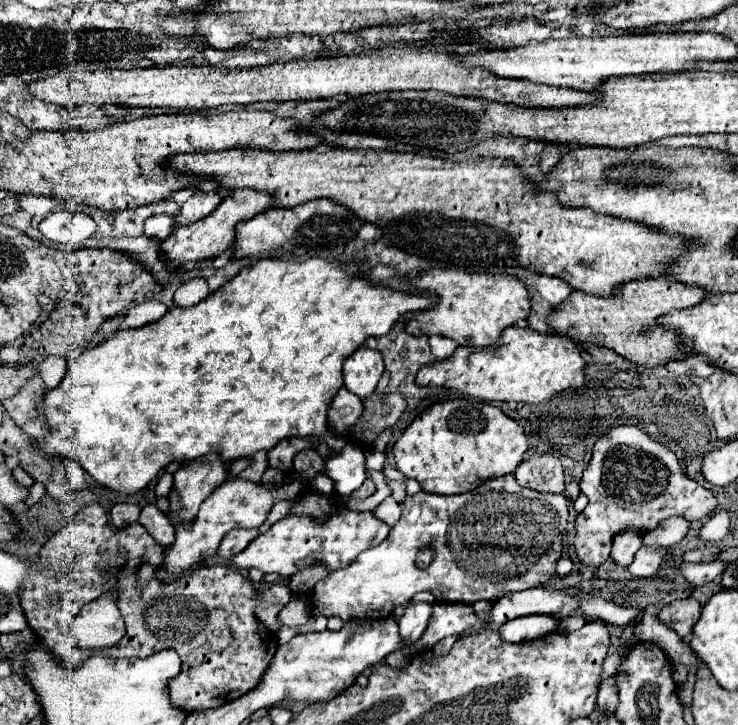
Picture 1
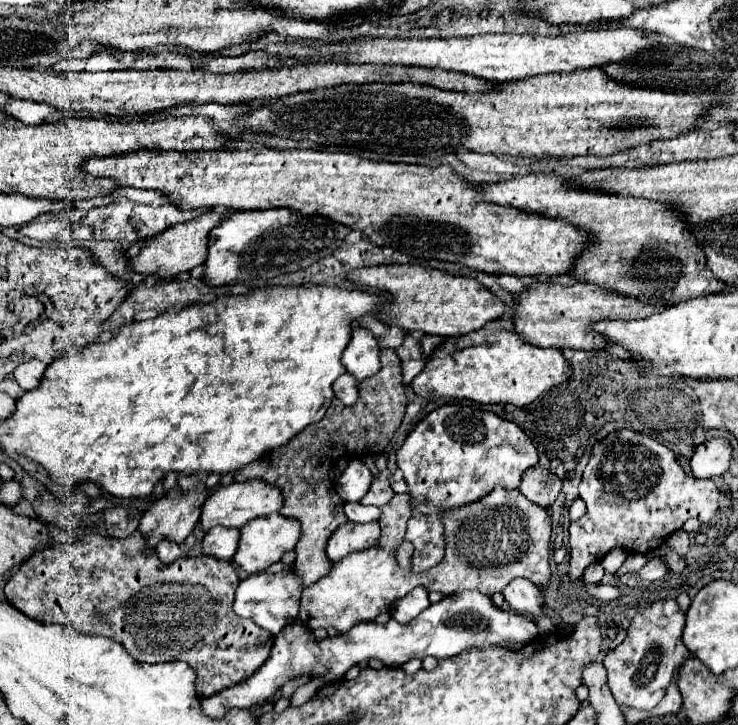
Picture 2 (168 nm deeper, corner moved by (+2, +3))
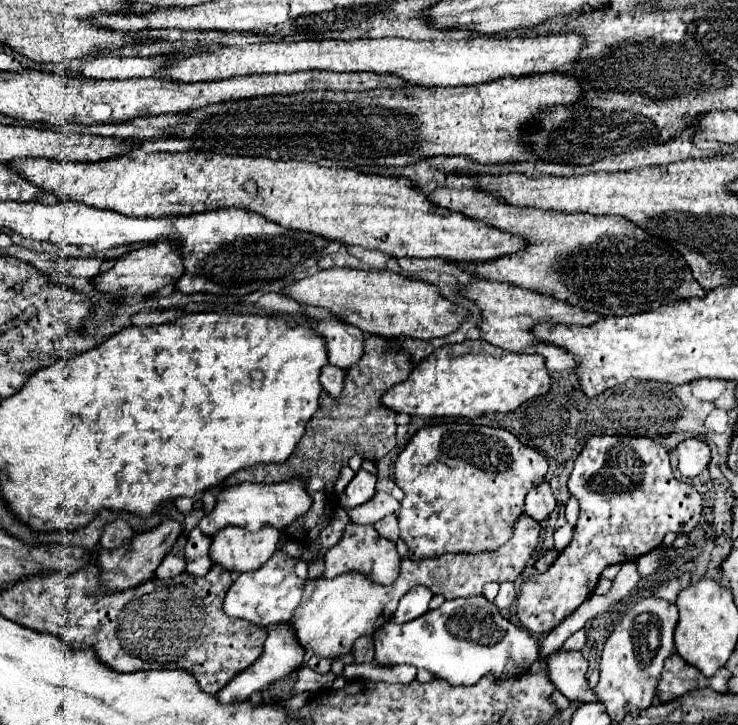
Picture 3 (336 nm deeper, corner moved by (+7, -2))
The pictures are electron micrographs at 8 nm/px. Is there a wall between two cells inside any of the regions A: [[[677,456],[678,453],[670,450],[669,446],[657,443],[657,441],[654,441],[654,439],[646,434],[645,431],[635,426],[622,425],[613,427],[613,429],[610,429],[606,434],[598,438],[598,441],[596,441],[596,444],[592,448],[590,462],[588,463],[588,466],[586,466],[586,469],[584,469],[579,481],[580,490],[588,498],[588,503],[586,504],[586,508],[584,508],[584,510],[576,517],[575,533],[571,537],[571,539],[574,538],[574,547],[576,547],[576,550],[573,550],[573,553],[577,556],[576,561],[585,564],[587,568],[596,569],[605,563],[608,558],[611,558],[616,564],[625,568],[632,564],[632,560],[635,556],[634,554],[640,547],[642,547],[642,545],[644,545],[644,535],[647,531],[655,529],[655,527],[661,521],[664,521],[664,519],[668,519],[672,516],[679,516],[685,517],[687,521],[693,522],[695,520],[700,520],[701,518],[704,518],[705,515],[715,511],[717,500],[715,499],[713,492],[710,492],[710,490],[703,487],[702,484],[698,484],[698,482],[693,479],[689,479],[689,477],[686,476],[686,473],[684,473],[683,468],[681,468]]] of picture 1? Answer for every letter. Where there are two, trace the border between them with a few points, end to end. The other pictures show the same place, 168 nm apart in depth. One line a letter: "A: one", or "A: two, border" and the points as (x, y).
A: two, border (646, 532), (642, 529), (621, 530), (611, 539), (610, 557)

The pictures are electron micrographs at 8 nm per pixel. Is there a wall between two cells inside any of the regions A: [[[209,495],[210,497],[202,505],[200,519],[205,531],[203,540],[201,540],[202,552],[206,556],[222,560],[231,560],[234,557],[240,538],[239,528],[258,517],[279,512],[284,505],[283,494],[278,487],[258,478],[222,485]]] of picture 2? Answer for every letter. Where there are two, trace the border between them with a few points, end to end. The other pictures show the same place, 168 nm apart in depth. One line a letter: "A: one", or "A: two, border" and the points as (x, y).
A: two, border (238, 529), (216, 524), (205, 531)

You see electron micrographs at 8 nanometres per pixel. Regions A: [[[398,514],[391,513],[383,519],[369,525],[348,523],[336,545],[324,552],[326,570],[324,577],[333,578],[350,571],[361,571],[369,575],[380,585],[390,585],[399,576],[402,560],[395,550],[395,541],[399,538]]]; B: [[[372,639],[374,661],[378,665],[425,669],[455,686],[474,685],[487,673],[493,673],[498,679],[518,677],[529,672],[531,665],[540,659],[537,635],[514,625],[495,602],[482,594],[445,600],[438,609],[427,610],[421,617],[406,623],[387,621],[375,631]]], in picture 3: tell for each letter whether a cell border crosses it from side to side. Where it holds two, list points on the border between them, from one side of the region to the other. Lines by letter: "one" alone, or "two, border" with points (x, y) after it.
A: two, border (373, 524), (372, 527), (381, 536), (394, 541)
B: one

